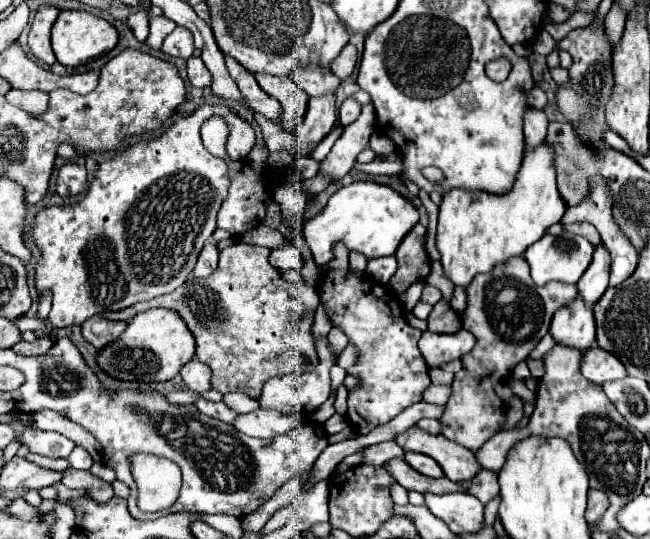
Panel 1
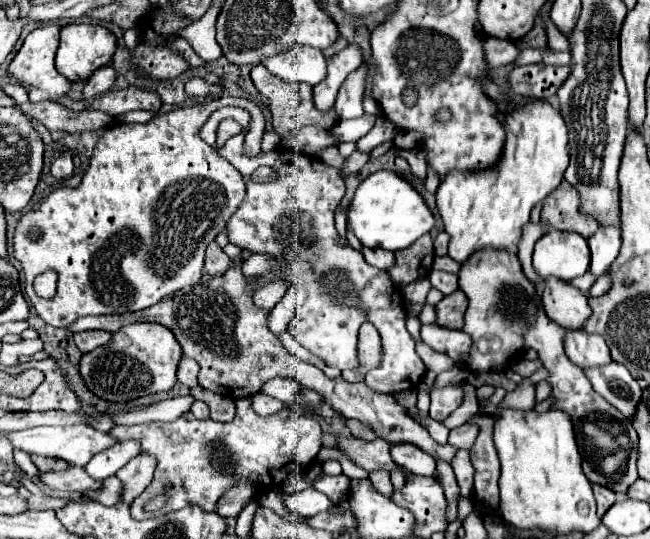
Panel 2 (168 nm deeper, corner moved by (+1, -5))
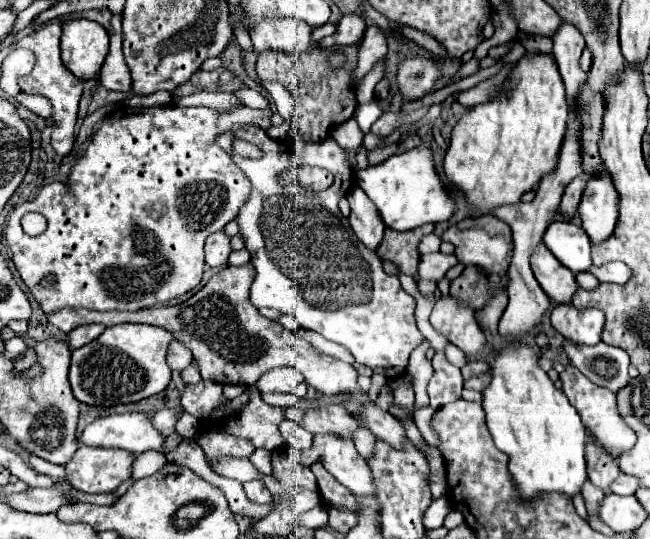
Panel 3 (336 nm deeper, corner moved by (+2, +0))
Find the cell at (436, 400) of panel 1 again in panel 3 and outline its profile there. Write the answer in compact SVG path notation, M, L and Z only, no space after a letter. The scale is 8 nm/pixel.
M448 343L448 347L446 347L446 359L448 359L448 363L452 363L456 367L464 367L468 363L466 355L458 347L454 347L452 343Z

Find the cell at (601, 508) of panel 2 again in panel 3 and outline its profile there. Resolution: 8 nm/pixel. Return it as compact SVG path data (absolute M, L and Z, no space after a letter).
M592 439L586 443L586 467L588 467L588 479L592 485L600 487L604 495L610 495L610 485L620 475L620 467L612 455L608 455L600 445Z

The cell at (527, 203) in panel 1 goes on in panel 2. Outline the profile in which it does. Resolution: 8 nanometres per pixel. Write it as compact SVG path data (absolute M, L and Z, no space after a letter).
M533 100L523 104L521 108L509 112L501 120L505 130L505 144L501 158L497 164L485 170L451 170L445 174L437 188L437 208L445 224L445 232L451 236L449 240L449 256L457 262L465 262L473 252L481 248L501 248L509 252L517 252L517 240L521 238L521 228L529 222L531 208L547 198L563 180L563 172L569 164L567 152L567 126L565 120L551 102L547 100Z

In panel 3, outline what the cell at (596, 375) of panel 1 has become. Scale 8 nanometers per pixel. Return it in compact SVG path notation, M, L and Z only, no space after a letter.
M572 305L554 307L552 327L572 343L596 345L600 343L600 333L604 329L604 313L598 309L576 311Z

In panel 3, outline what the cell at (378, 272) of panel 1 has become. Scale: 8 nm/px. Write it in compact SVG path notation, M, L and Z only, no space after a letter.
M354 187L348 195L352 213L350 213L350 225L354 235L360 239L360 243L364 243L368 249L376 251L376 247L380 247L382 239L384 239L384 223L376 211L376 207L368 201L368 197L364 195L364 191L360 187Z

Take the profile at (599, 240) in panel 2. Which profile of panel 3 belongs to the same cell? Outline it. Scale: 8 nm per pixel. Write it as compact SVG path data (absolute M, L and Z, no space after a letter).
M608 171L600 177L592 177L586 181L586 191L582 203L578 207L578 215L582 219L582 229L588 233L594 245L604 243L614 235L618 223L618 205L616 205L616 189L610 181Z

